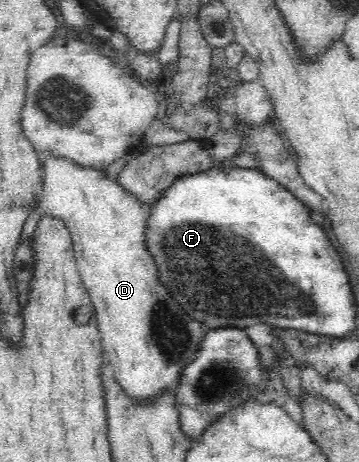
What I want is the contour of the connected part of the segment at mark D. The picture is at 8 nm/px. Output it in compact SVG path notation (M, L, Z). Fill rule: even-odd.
M54 157L41 159L41 162L43 161L44 172L46 172L46 175L44 175L43 178L42 195L40 195L40 198L38 199L38 209L34 210L34 212L29 215L29 219L22 229L20 244L31 240L31 235L34 233L36 223L38 223L40 217L44 217L46 214L52 214L53 217L62 219L71 233L77 271L79 272L80 278L82 279L82 282L87 289L87 293L91 297L91 302L93 303L93 309L97 319L97 328L101 335L101 347L104 348L106 355L108 355L108 363L111 367L113 380L119 385L121 392L124 393L126 397L129 397L135 405L152 405L152 403L156 403L156 399L158 399L160 395L164 395L164 393L174 394L176 387L178 387L178 383L180 383L180 379L182 379L182 373L184 373L186 365L192 363L192 361L199 355L207 327L196 318L188 316L187 313L182 310L182 306L178 304L178 301L172 299L170 288L168 288L167 283L163 281L158 266L156 266L154 254L152 254L147 247L146 229L148 216L145 207L141 205L131 193L120 189L115 180L110 179L104 170L90 170L89 168L76 165L66 159L56 159Z

